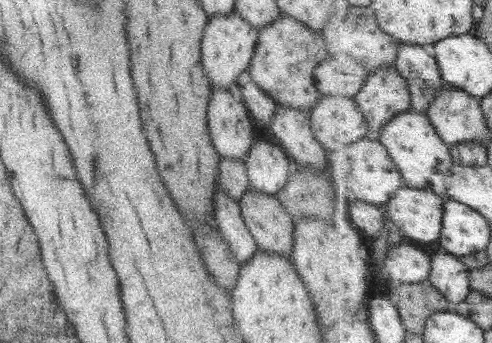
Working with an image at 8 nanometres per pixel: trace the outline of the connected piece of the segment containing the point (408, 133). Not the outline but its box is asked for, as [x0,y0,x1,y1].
[378,110,454,198]

